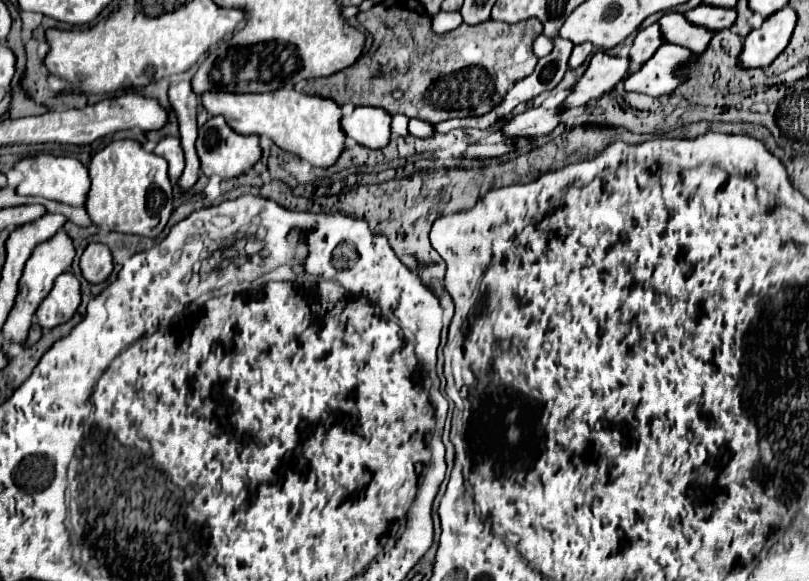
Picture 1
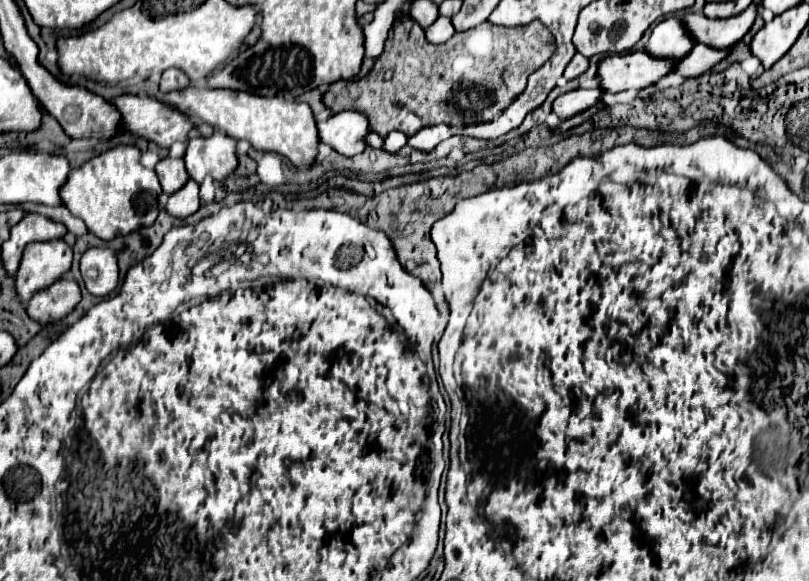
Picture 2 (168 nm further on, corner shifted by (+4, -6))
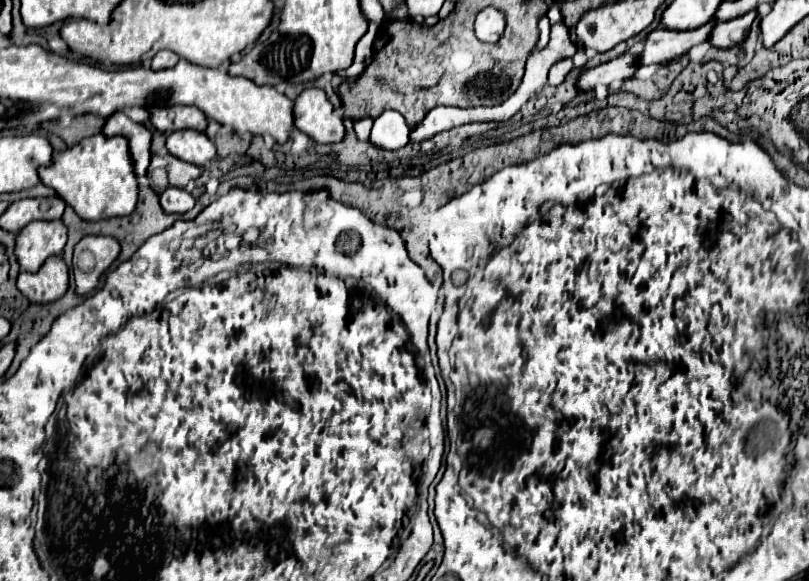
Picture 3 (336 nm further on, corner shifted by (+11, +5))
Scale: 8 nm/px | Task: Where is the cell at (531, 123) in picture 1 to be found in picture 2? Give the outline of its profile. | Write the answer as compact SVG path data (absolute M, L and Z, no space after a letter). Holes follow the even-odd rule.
M573 90L573 92L567 92L563 96L559 96L555 102L553 102L553 112L559 116L559 118L571 118L591 106L595 106L603 96L603 90Z

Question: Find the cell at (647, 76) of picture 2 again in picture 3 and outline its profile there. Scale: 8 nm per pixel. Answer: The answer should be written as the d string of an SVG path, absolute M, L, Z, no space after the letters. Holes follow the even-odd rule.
M710 19L706 25L692 31L672 31L664 27L654 29L646 39L644 53L640 55L640 65L668 63L676 57L682 57L684 53L690 51L690 47L708 41L708 35L712 33L714 25L716 19Z

